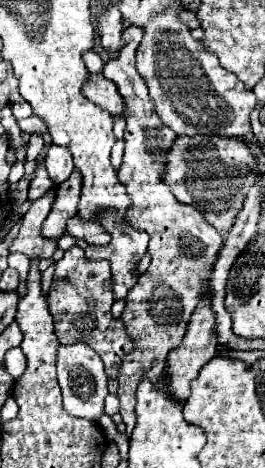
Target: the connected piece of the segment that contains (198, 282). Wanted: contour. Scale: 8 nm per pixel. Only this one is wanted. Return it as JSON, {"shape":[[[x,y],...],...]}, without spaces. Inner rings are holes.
{"shape":[[[129,26],[123,32],[123,40],[127,46],[119,50],[111,62],[103,66],[103,76],[117,84],[119,94],[123,96],[123,102],[127,108],[123,108],[123,118],[127,122],[125,126],[125,156],[121,170],[117,172],[119,182],[127,188],[127,194],[131,196],[133,208],[127,212],[127,222],[135,228],[141,228],[149,234],[149,254],[151,254],[151,266],[147,272],[139,276],[139,282],[131,288],[131,292],[125,298],[125,310],[123,310],[123,324],[127,328],[127,334],[133,340],[133,352],[131,356],[125,356],[119,368],[119,400],[121,408],[119,414],[123,416],[123,422],[127,426],[127,434],[135,426],[135,392],[139,386],[139,380],[149,378],[153,384],[159,384],[159,376],[163,374],[167,354],[171,348],[179,346],[179,340],[183,340],[183,332],[187,330],[187,320],[191,318],[191,312],[195,312],[199,300],[203,298],[213,264],[217,260],[217,254],[223,246],[223,238],[207,220],[197,212],[197,208],[191,208],[187,204],[181,204],[171,194],[169,186],[161,180],[163,176],[163,160],[167,156],[169,146],[177,138],[177,134],[161,124],[159,116],[155,114],[153,100],[147,94],[147,84],[139,76],[135,68],[135,52],[143,38],[143,28]],[[133,354],[149,354],[147,360],[137,360]]]}

